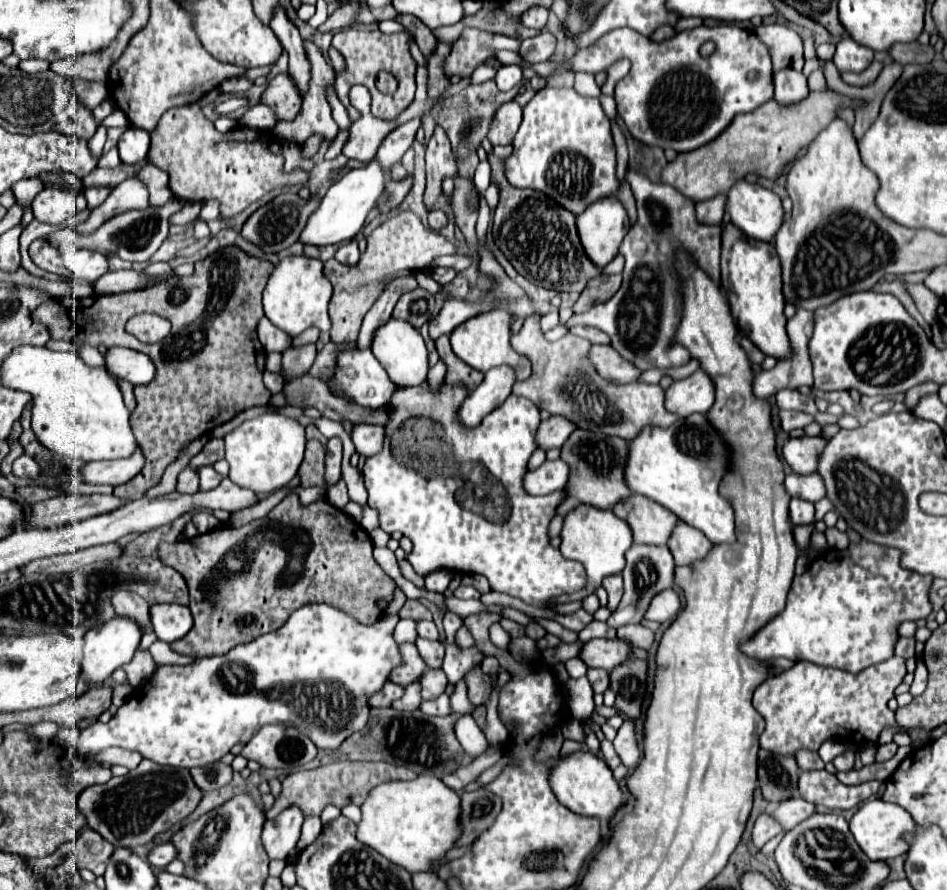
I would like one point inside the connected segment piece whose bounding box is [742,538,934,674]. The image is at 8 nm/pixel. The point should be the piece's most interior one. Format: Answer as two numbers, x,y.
844,611

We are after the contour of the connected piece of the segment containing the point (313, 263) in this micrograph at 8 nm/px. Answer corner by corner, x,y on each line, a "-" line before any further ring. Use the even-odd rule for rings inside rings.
288,256
280,264
276,264
274,272
268,278
262,298
264,314
274,326
284,330
292,338
302,334
310,326
316,326
318,330
326,332
330,330
330,318
328,318
330,294
332,294
332,286
322,272
320,260
306,256

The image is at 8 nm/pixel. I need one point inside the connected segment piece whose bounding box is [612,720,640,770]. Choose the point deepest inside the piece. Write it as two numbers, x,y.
625,745

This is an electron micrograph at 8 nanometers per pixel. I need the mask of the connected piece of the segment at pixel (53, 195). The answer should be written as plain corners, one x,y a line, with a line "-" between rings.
46,186
32,200
34,218
46,224
64,224
76,216
76,196
68,188
50,188

